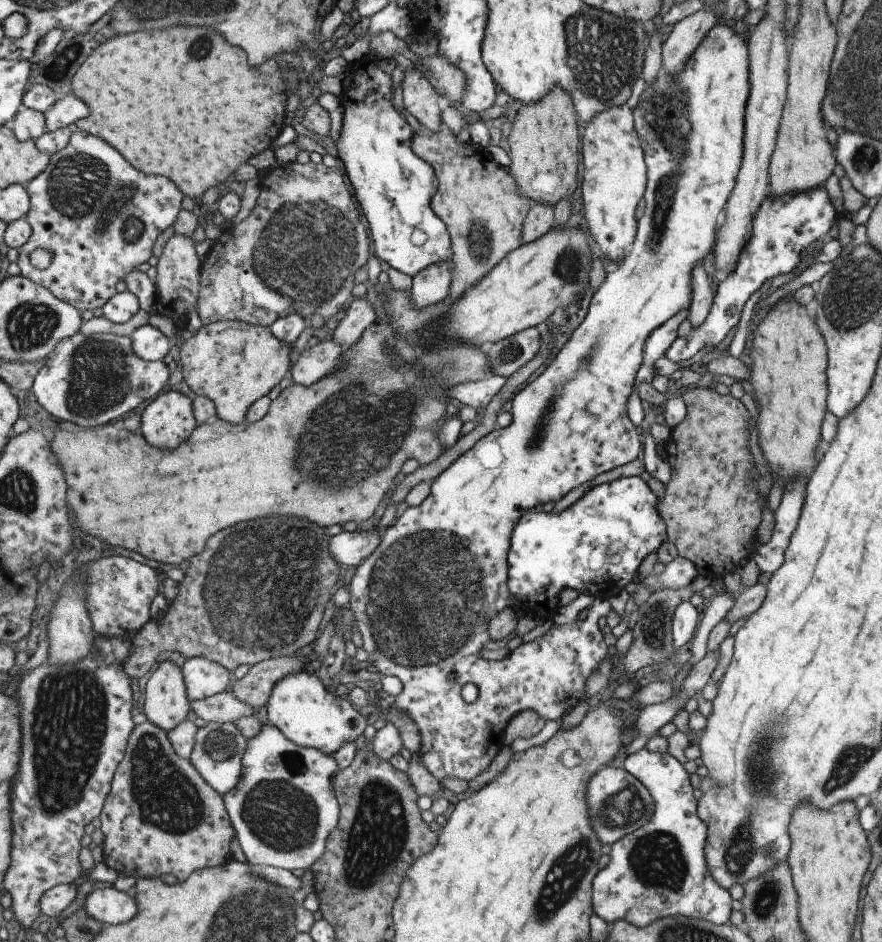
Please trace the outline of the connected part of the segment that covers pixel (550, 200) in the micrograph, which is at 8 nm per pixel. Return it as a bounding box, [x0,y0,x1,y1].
[507,86,580,206]

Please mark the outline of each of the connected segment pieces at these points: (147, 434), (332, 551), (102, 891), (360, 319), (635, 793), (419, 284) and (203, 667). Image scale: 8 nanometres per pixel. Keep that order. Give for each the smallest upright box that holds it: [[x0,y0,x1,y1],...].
[[140,392,196,448],[327,530,385,567],[82,885,135,924],[331,297,376,349],[587,766,653,845],[409,260,451,310],[181,658,231,702]]

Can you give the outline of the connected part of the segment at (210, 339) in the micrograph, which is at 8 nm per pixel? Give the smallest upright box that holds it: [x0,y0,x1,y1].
[179,321,291,424]

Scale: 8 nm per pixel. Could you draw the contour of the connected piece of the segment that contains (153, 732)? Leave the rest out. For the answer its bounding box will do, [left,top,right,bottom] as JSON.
[98,721,235,880]

